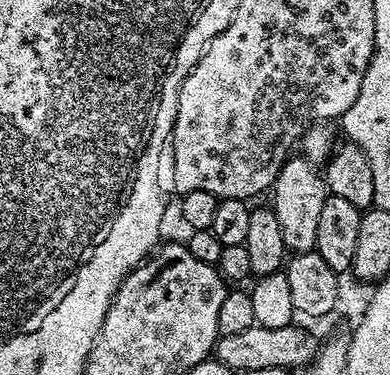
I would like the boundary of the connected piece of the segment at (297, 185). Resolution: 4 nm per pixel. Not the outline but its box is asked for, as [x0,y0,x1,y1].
[271,155,327,254]

